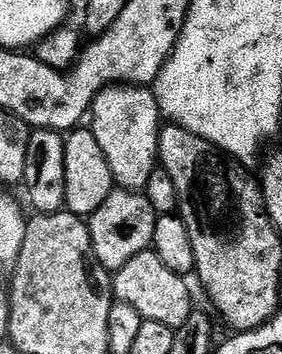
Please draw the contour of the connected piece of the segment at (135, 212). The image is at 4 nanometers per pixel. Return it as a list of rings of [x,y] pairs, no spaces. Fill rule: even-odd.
[[[113,190],[110,197],[87,220],[88,228],[92,234],[92,252],[98,257],[100,266],[109,273],[120,271],[138,253],[149,250],[152,247],[152,238],[156,228],[158,216],[150,205],[147,194],[136,191]]]

